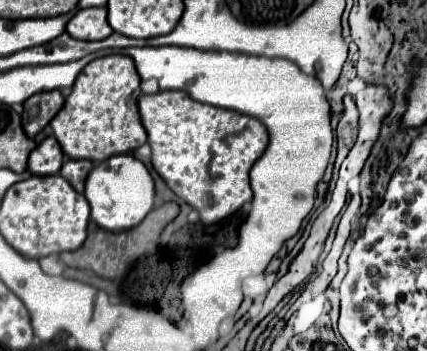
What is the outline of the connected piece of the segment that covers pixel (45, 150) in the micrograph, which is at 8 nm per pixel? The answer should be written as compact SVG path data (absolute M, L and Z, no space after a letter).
M46 137L28 159L28 169L32 175L56 175L64 163L64 153L56 137Z

